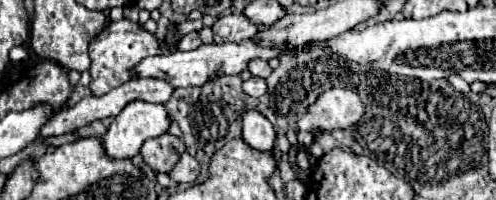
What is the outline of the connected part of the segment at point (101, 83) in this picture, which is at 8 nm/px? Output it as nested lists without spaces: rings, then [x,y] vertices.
[[[127,18],[119,20],[119,22],[109,22],[109,26],[93,38],[93,42],[89,44],[89,56],[91,56],[91,92],[95,96],[103,96],[105,92],[117,88],[117,84],[125,84],[133,78],[133,68],[145,58],[145,56],[153,56],[153,54],[163,54],[163,48],[159,44],[159,40],[149,34],[147,30],[143,30],[141,24],[135,24]]]

